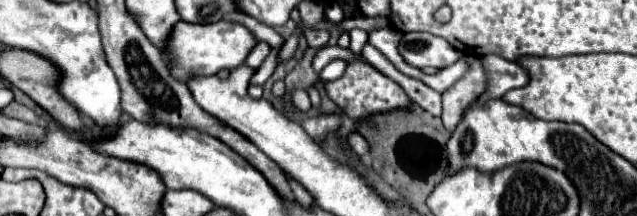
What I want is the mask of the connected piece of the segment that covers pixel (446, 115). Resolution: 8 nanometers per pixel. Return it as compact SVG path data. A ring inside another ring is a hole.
M468 57L468 71L462 79L458 79L448 91L442 93L442 123L448 131L460 123L464 111L486 91L486 71L482 61L476 57Z

